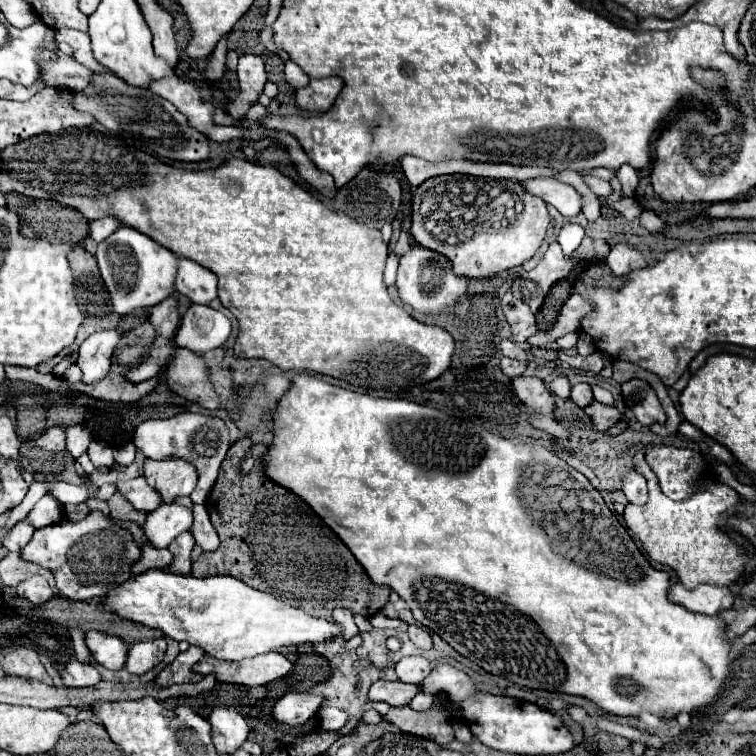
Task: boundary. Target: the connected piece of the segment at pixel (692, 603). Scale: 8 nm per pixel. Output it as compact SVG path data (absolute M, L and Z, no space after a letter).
M676 583L670 587L670 599L694 613L704 615L718 615L720 611L734 605L734 593L728 587L716 587L706 583L698 585L696 589L686 589L682 583Z

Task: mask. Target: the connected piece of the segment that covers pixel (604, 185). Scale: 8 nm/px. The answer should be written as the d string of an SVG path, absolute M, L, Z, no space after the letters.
M586 173L586 175L582 175L582 179L584 179L584 183L598 195L598 197L608 197L610 193L612 193L612 187L610 187L610 183L608 181L604 181L604 179L598 179L598 177L594 177L594 175L590 175L590 173Z

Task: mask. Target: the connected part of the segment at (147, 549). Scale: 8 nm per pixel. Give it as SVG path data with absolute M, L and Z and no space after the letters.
M138 541L138 545L142 547L142 559L140 559L140 563L134 565L136 575L152 571L152 569L166 569L174 559L168 549L152 547L148 541Z

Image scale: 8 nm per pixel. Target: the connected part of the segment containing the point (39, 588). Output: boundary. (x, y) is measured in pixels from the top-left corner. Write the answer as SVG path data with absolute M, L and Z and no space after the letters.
M32 575L28 577L26 581L22 581L18 587L16 587L16 593L20 597L26 597L28 601L32 601L34 605L42 605L46 603L50 597L54 597L48 581L42 577L42 575Z

